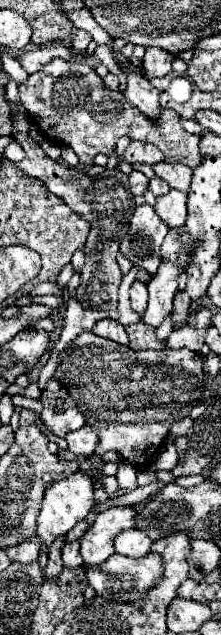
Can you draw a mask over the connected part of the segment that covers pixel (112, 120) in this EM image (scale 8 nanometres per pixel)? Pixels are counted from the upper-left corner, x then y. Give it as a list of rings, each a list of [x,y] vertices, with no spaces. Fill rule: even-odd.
[[[51,60],[43,70],[31,74],[27,82],[19,86],[21,104],[31,114],[35,124],[45,132],[47,138],[59,140],[71,146],[81,164],[89,164],[95,154],[111,156],[119,138],[127,136],[139,142],[155,144],[169,164],[185,164],[197,168],[203,156],[199,150],[201,136],[189,134],[183,128],[183,118],[173,110],[161,110],[157,120],[145,118],[135,106],[127,104],[123,92],[111,90],[103,84],[103,79],[89,64],[71,62],[71,60]]]

